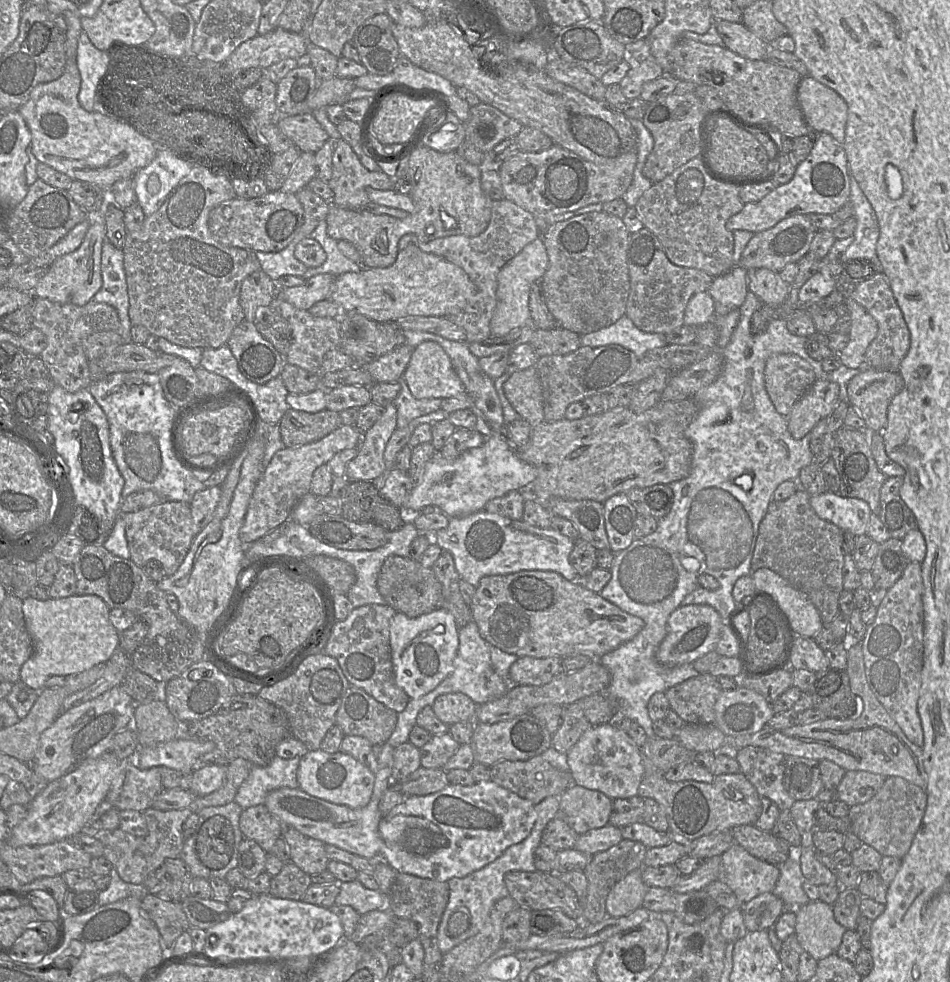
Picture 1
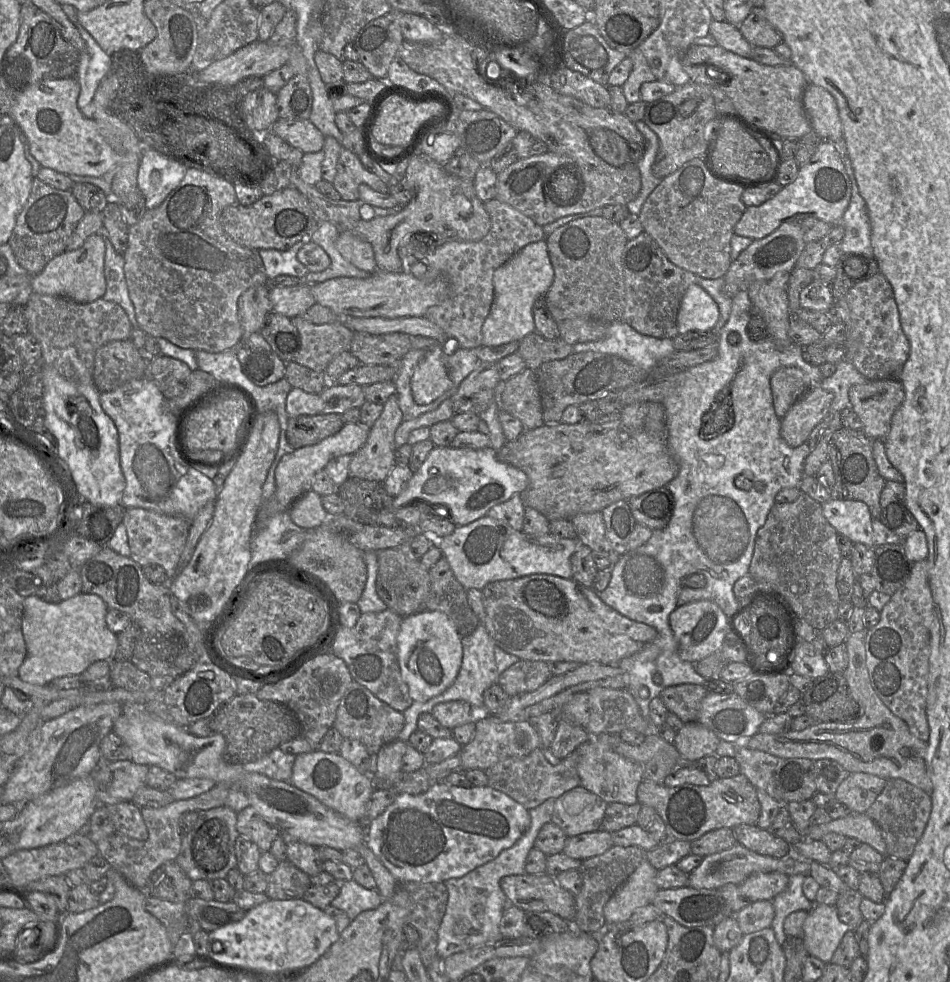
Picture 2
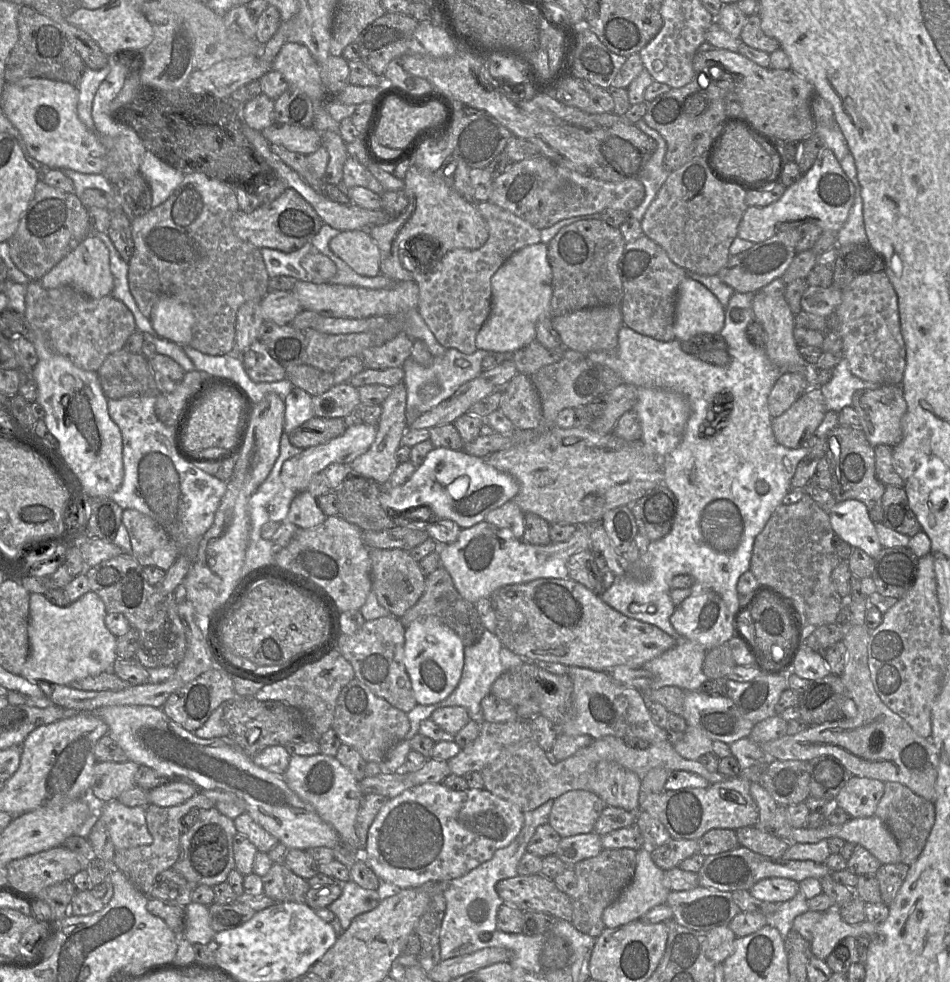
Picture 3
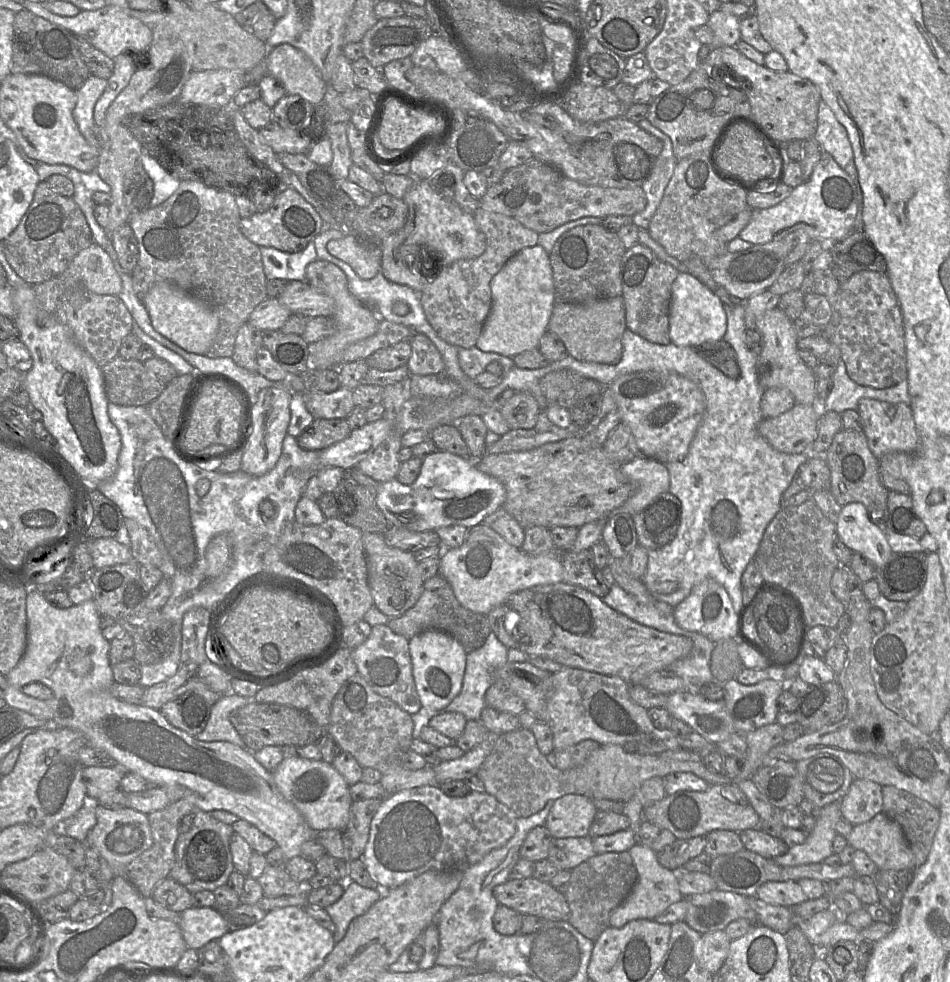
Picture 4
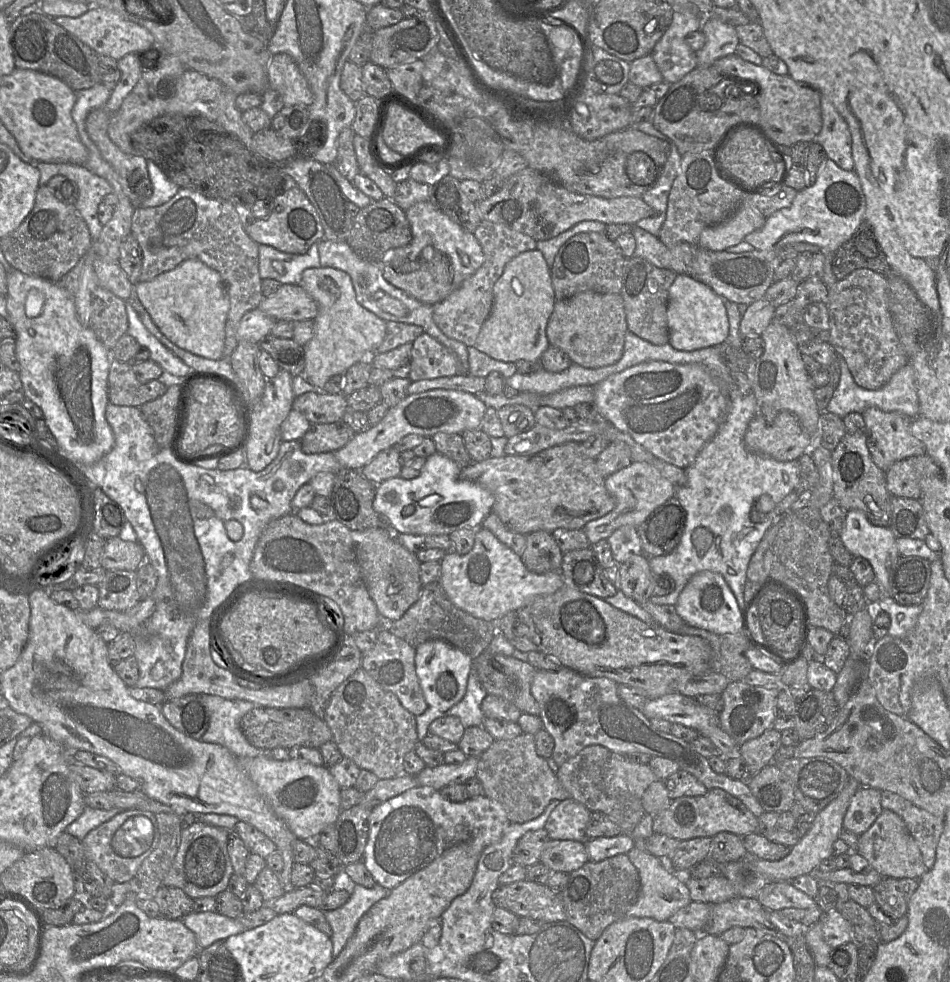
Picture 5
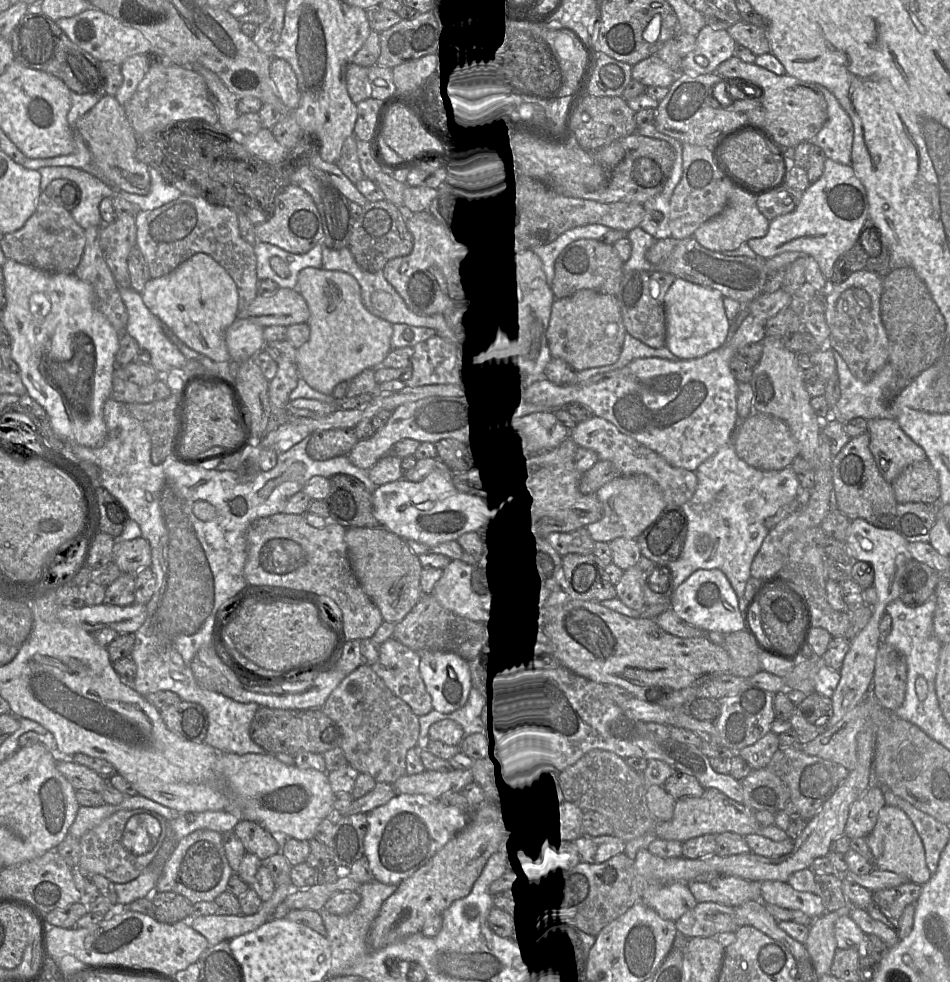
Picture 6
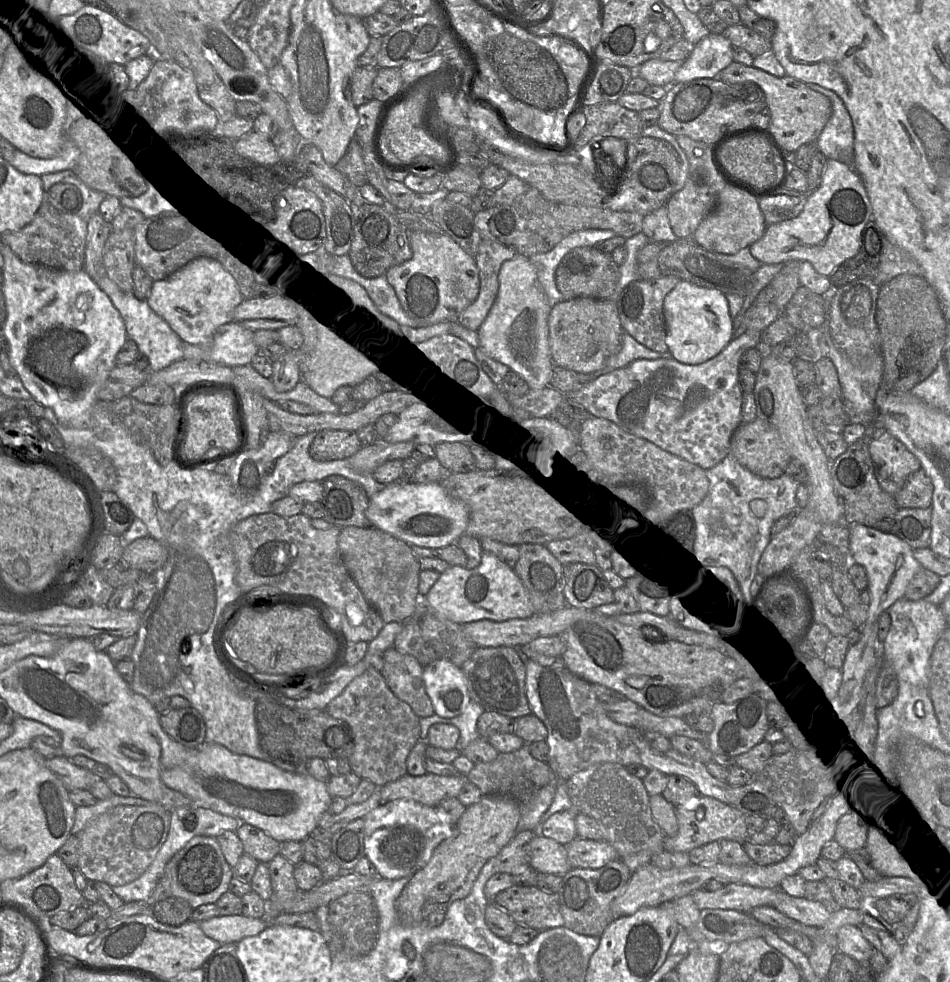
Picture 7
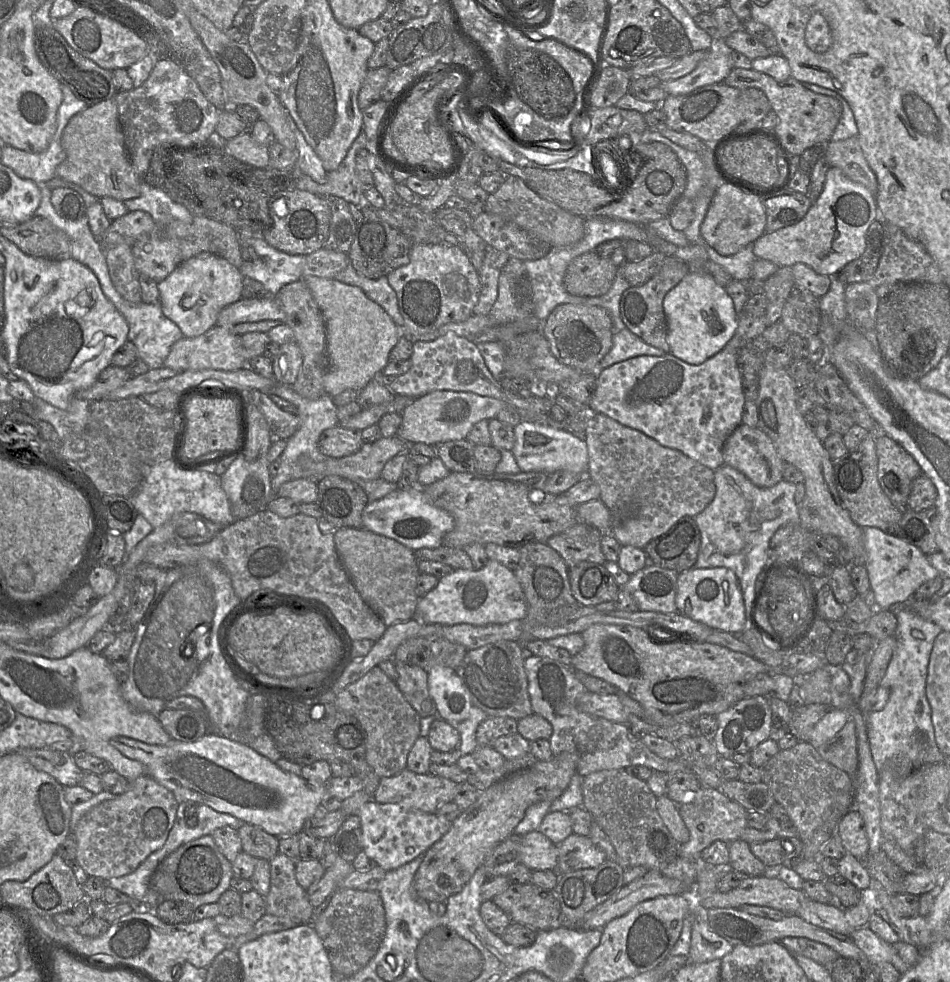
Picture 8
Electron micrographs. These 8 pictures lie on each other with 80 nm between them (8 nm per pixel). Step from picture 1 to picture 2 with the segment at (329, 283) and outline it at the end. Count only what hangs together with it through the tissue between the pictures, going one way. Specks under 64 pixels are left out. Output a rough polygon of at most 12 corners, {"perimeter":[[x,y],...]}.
{"perimeter":[[311,286],[271,288],[272,311],[290,319],[316,303]]}

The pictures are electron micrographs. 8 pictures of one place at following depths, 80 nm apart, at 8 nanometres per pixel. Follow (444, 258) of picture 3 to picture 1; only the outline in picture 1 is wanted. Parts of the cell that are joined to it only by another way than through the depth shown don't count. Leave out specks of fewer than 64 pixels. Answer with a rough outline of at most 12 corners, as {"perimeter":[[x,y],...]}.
{"perimeter":[[508,199],[492,201],[478,236],[420,242],[462,268],[475,286],[444,316],[466,343],[491,337],[497,274],[540,237],[537,219]]}

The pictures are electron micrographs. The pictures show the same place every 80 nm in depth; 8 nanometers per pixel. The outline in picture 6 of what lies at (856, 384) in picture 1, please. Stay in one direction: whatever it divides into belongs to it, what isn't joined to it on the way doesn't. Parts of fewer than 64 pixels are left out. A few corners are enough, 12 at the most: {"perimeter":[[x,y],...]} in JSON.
{"perimeter":[[896,419],[867,422],[869,448],[888,483],[927,459]]}

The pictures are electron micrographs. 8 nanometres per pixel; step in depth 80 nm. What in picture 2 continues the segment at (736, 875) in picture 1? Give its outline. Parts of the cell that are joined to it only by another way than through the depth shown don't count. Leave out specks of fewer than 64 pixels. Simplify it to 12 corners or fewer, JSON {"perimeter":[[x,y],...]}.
{"perimeter":[[779,872],[748,876],[739,890],[749,902],[783,892],[789,876]]}

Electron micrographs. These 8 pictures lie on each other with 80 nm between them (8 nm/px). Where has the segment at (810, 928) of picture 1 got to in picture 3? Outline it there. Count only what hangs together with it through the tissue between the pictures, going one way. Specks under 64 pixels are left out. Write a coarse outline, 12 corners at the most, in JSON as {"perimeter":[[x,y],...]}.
{"perimeter":[[838,908],[813,927],[811,952],[825,961],[840,940],[873,936],[869,921],[848,924]]}

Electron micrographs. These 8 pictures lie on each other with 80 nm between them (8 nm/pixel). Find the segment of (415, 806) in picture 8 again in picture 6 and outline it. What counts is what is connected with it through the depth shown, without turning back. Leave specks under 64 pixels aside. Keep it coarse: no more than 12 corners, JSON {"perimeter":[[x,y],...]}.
{"perimeter":[[425,769],[393,783],[398,794],[440,798],[473,781],[471,769]]}

